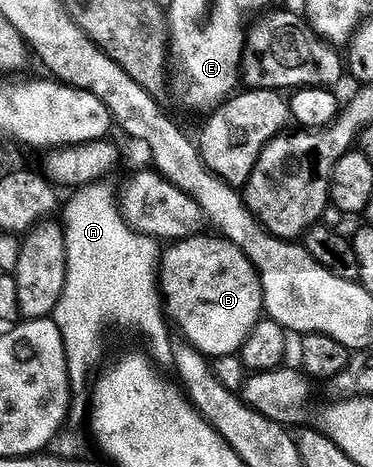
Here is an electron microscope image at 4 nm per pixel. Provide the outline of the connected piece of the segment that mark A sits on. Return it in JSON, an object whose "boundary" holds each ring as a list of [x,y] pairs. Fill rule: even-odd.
{"boundary":[[[107,183],[89,184],[72,195],[74,196],[65,211],[63,209],[61,213],[65,257],[68,259],[67,279],[64,281],[63,295],[60,296],[51,316],[63,337],[70,386],[77,390],[86,385],[91,371],[103,355],[103,335],[111,327],[123,327],[145,335],[150,339],[151,347],[147,351],[153,363],[160,368],[172,368],[175,363],[175,345],[171,343],[170,326],[163,312],[163,299],[160,295],[160,244],[154,238],[137,234],[130,227],[123,225],[117,206],[116,190],[113,191]]]}

